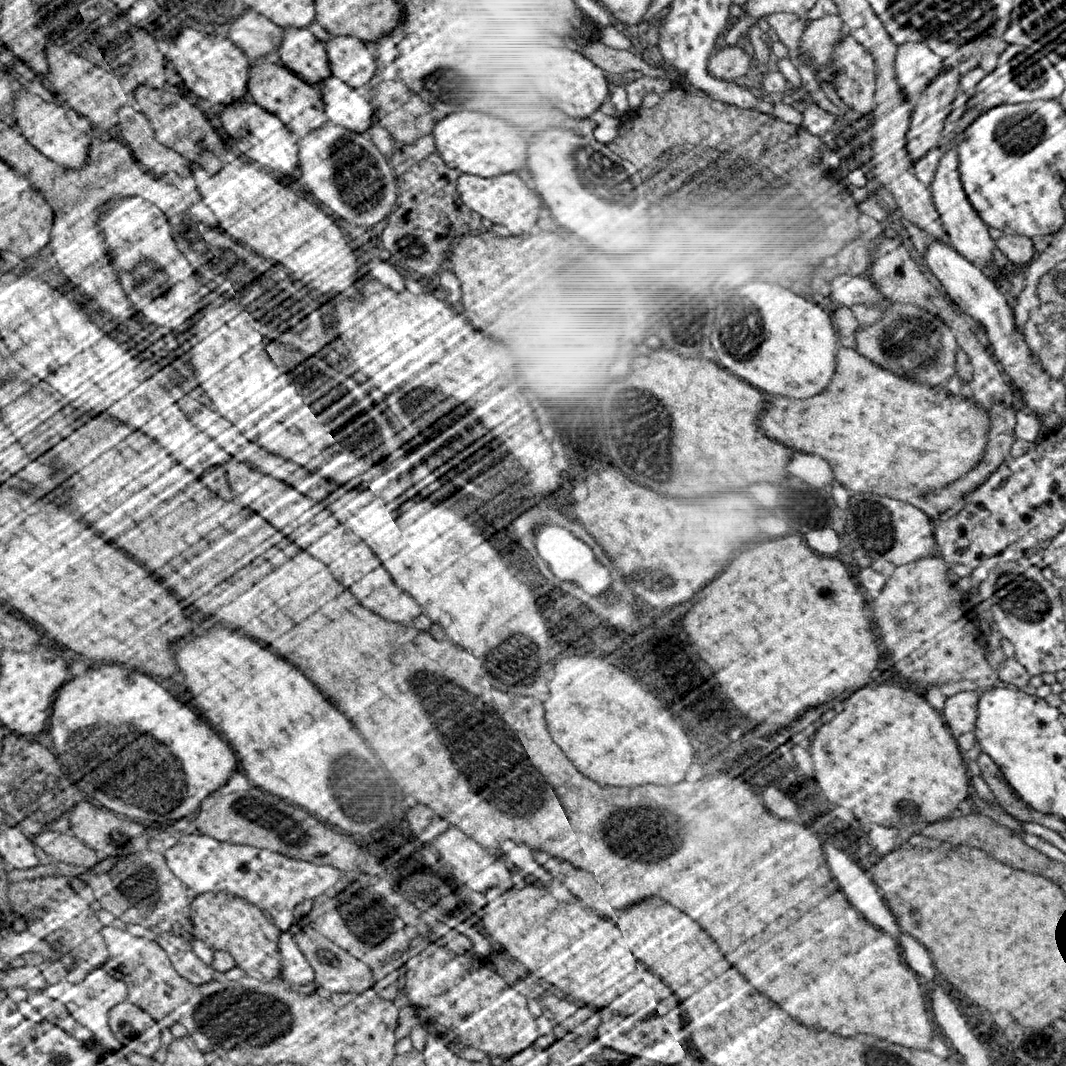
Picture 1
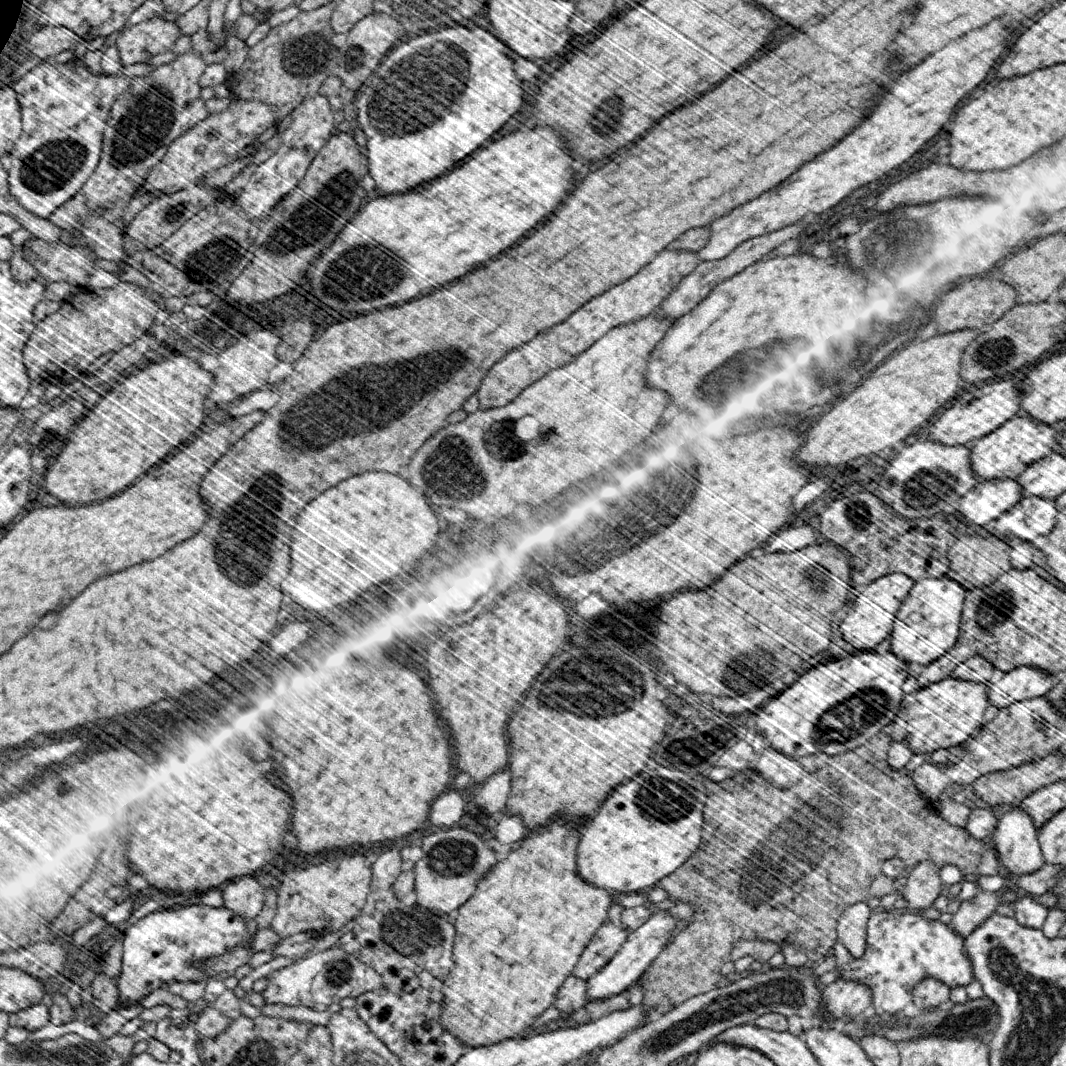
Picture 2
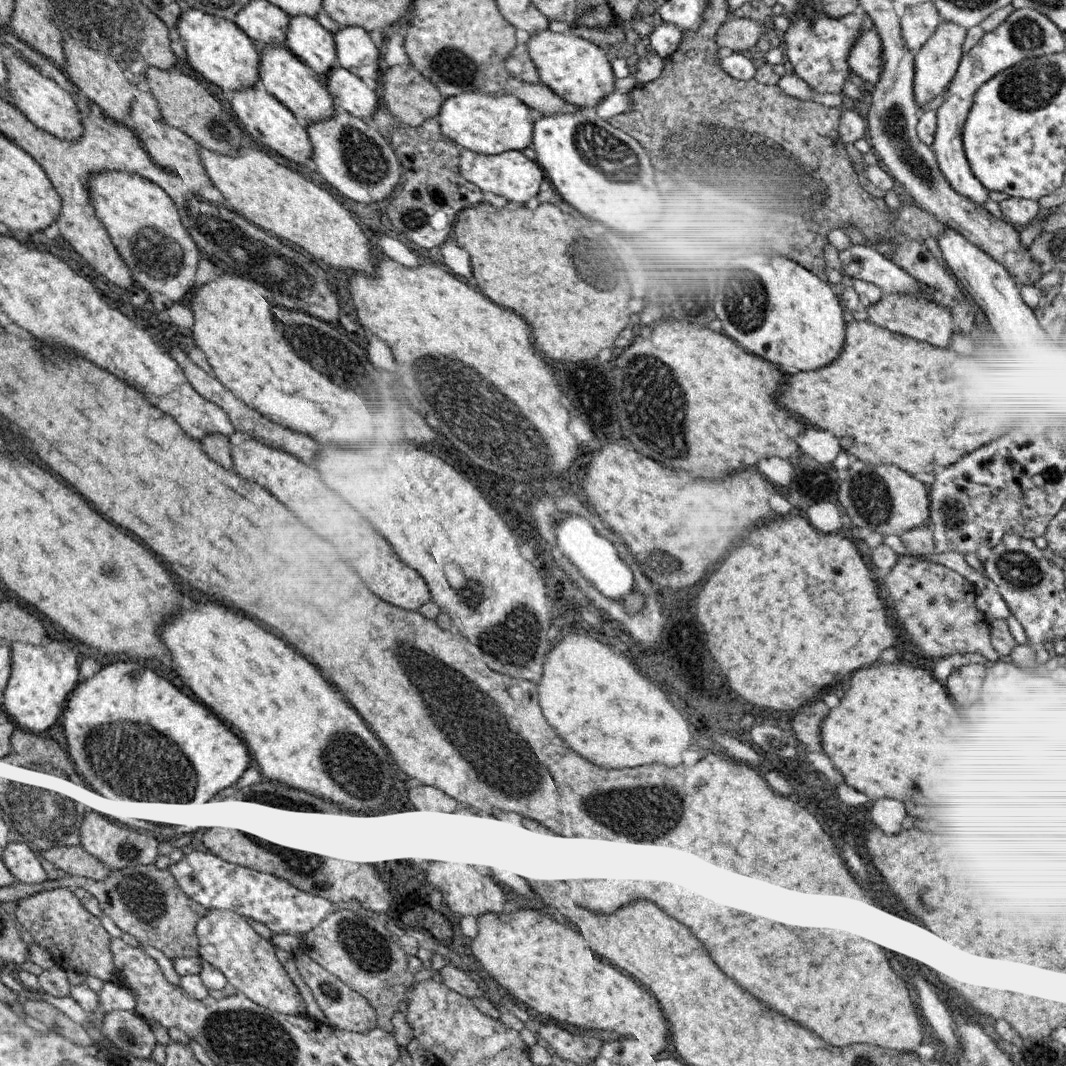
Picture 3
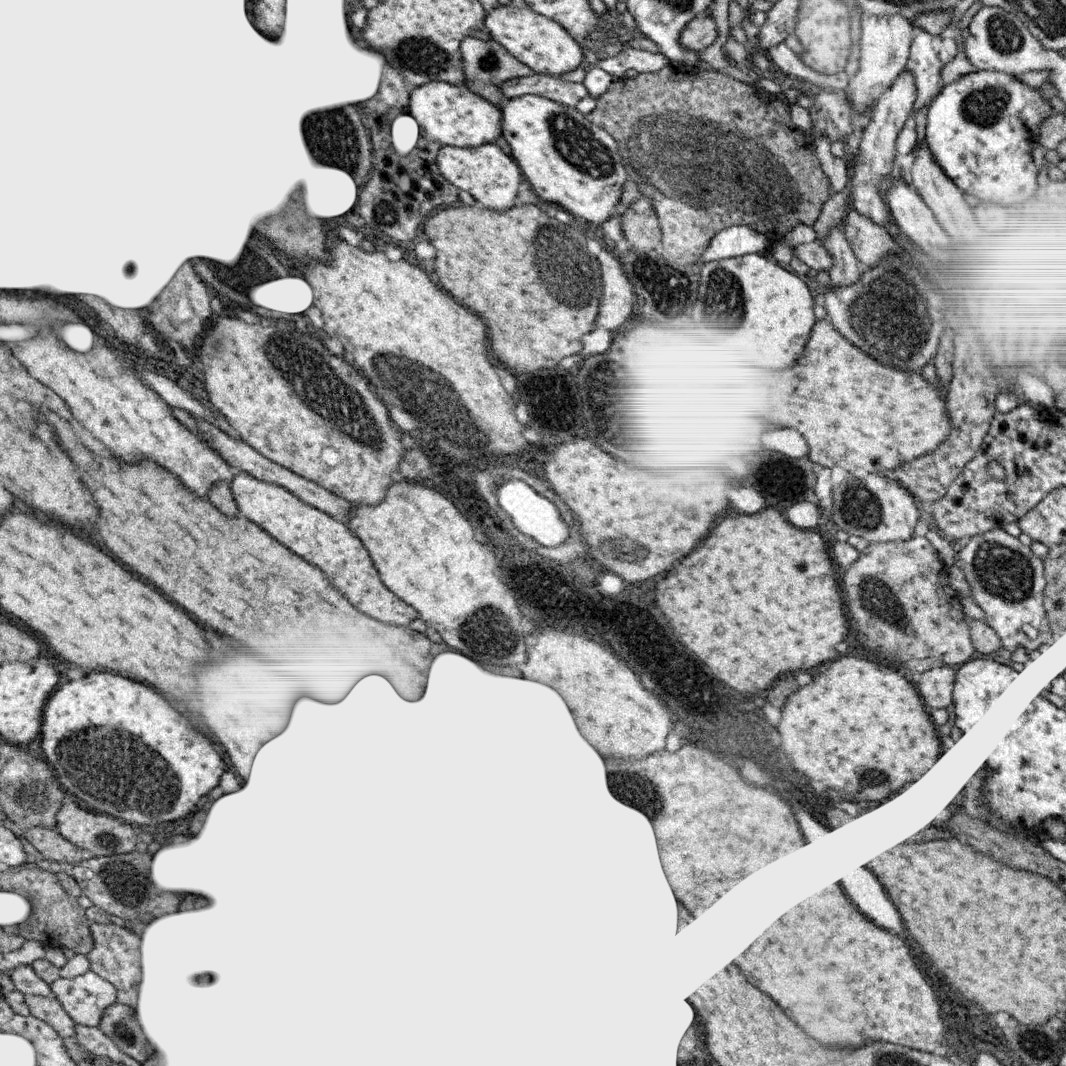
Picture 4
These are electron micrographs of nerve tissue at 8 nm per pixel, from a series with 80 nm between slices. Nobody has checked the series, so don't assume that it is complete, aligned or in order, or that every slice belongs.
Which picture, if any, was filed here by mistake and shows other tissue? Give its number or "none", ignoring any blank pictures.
none

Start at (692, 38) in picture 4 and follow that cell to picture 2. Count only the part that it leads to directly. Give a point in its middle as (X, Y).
(922, 886)

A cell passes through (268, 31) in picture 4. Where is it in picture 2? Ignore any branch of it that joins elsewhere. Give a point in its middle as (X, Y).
(1054, 475)

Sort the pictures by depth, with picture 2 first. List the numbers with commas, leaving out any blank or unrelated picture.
2, 3, 1, 4

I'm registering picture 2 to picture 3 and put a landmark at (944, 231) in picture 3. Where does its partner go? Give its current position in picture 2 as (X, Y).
(673, 1007)

